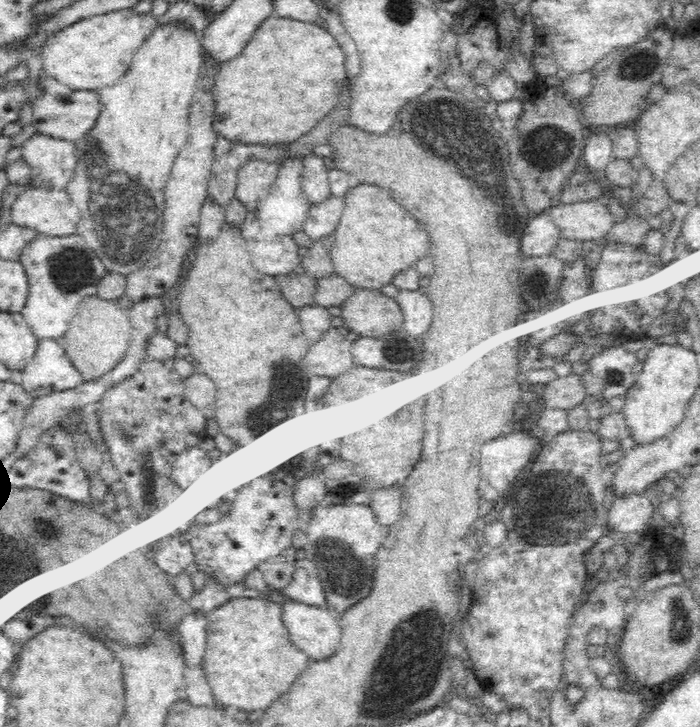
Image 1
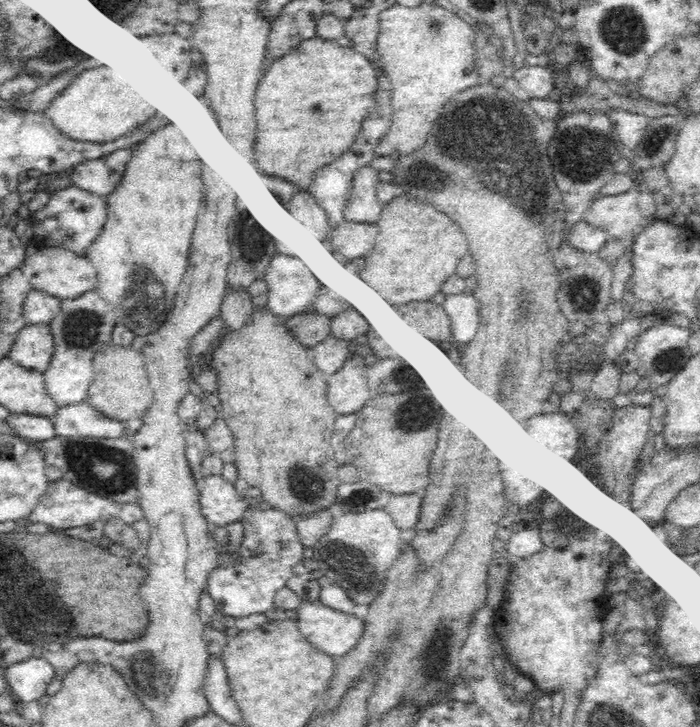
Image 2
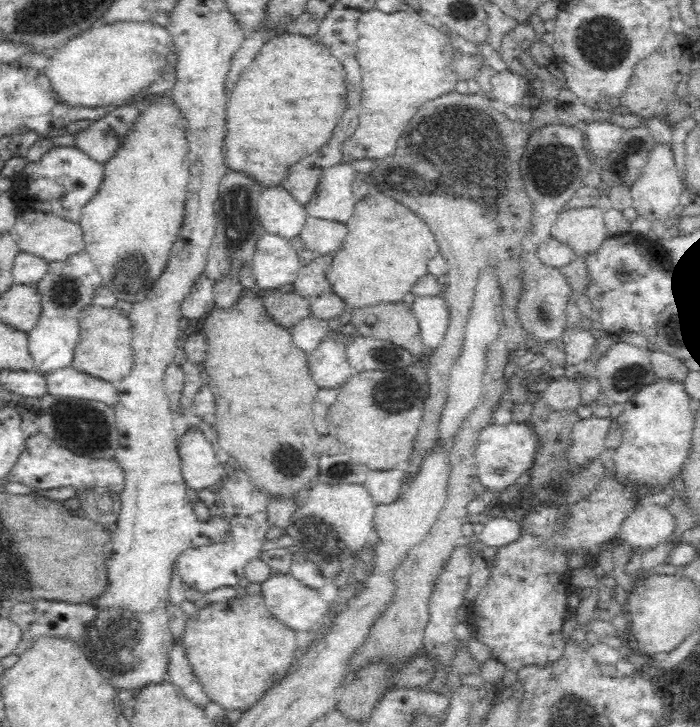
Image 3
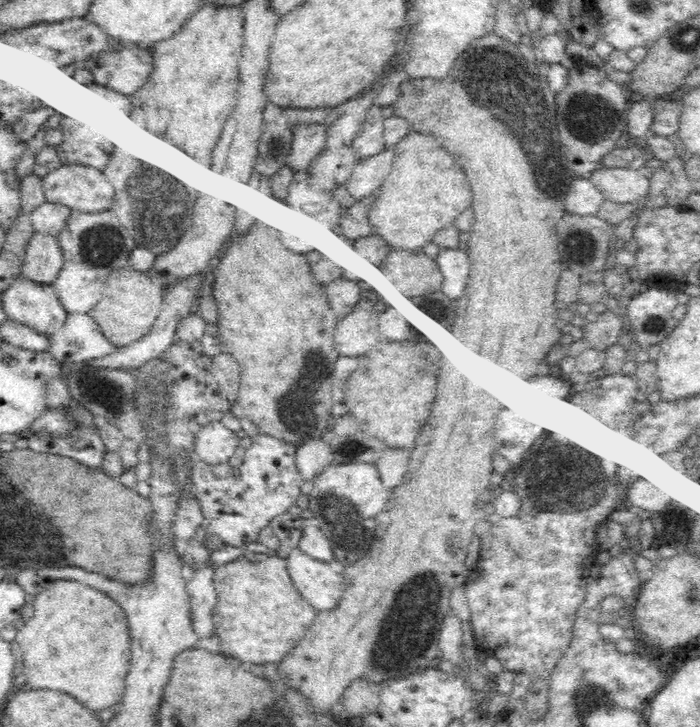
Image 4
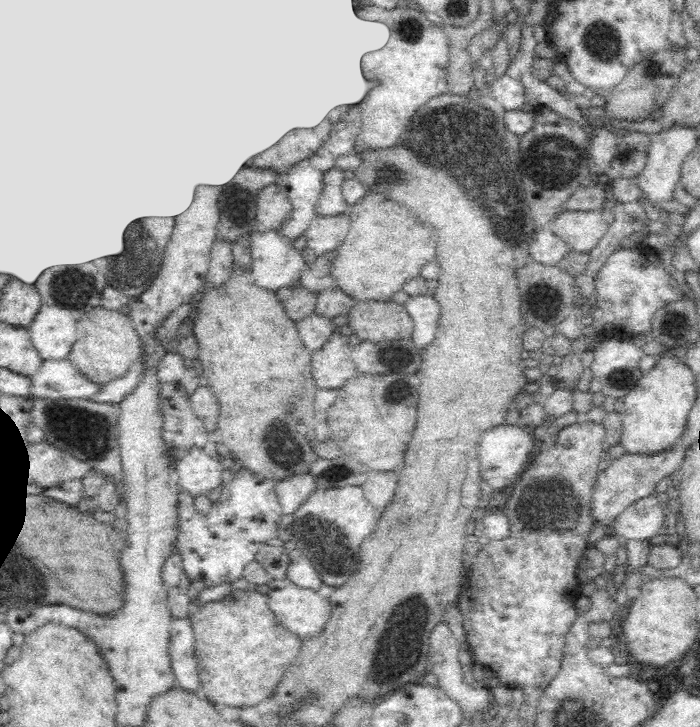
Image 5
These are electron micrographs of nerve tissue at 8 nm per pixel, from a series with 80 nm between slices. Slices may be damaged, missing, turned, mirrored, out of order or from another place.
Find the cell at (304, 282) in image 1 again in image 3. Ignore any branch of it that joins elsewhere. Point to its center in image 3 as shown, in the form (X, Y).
(287, 308)

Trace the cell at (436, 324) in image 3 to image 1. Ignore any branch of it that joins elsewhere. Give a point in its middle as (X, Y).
(416, 309)

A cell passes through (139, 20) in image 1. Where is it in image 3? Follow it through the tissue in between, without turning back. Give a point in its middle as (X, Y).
(110, 64)

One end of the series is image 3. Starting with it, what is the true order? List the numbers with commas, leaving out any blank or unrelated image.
3, 2, 5, 4, 1

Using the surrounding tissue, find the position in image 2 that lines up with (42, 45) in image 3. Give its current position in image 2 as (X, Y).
(42, 87)

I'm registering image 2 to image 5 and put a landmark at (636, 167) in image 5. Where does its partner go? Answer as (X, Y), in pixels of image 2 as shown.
(666, 151)

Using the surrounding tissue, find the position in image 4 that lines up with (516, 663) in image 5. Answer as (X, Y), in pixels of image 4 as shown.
(525, 643)

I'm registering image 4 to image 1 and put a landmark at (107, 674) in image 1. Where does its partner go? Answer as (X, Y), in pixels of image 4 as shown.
(116, 625)

